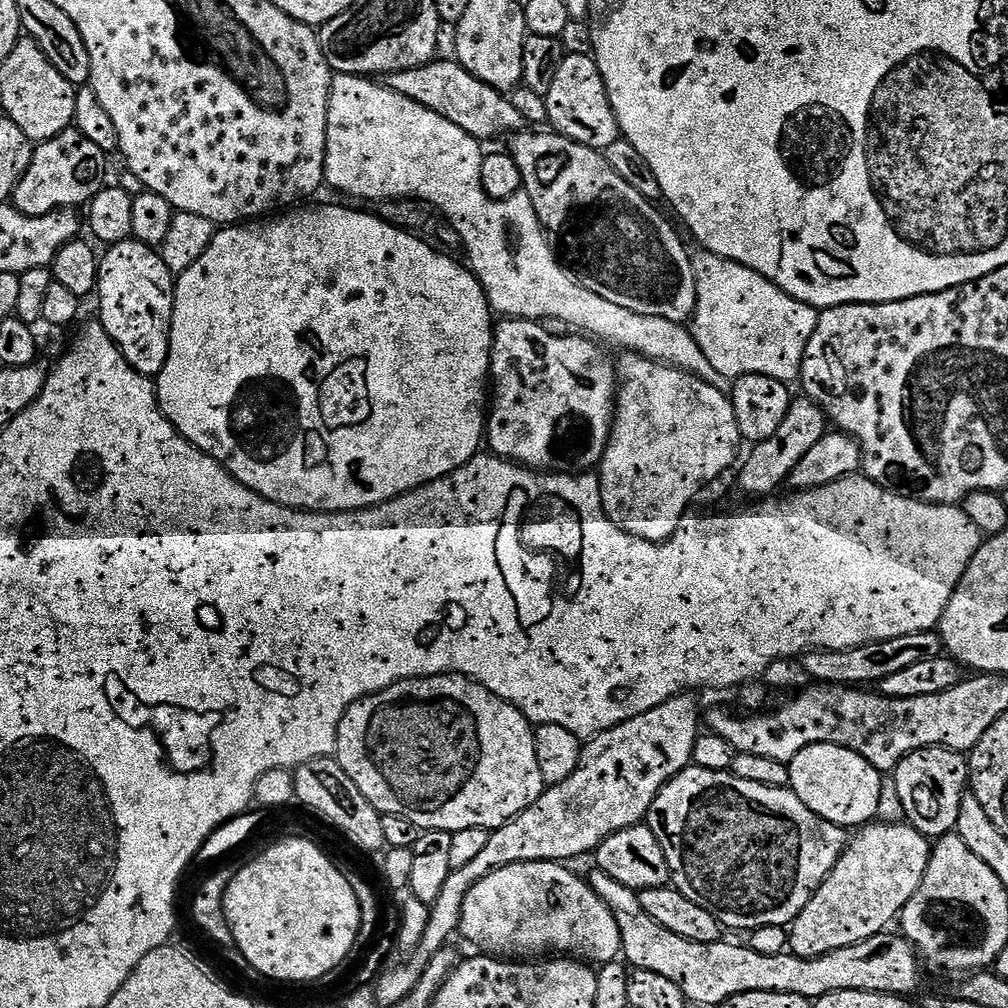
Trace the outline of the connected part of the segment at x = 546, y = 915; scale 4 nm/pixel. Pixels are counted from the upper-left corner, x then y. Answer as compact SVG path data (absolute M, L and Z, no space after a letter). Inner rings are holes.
M511 864L490 873L489 876L483 876L464 896L464 905L460 911L459 935L464 935L476 950L494 957L503 954L508 958L540 958L543 957L540 956L543 952L552 952L548 954L567 954L593 965L611 965L615 961L612 959L615 956L619 957L622 952L618 922L615 921L614 914L608 909L606 902L596 893L595 887L589 881L587 884L581 876L575 871L568 876L568 900L564 900L564 896L556 896L556 876L552 876L552 880L540 880L540 876L532 880L532 868L525 864ZM576 904L580 904L578 930Z

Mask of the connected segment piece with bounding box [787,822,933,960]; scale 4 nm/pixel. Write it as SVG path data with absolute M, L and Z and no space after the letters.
M873 822L861 827L855 836L856 841L839 853L837 864L820 888L807 897L808 905L803 905L791 921L787 947L801 960L824 956L880 935L904 911L927 874L933 845L911 824Z

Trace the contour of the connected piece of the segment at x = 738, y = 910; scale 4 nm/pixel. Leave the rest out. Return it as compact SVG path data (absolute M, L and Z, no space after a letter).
M689 766L684 771L677 774L673 780L668 781L668 785L659 792L654 798L652 804L660 804L659 798L664 796L670 796L672 798L672 810L674 808L680 808L682 802L686 800L686 814L684 816L662 816L662 818L668 818L664 820L662 824L668 826L668 830L672 832L670 840L672 842L678 842L678 848L674 848L676 844L672 842L666 842L664 840L664 847L662 850L666 854L666 862L668 863L668 870L670 873L671 883L679 892L686 898L690 898L690 902L694 902L694 906L702 906L702 910L706 910L714 917L720 925L725 929L728 928L772 928L775 924L787 925L789 921L797 915L798 904L792 901L792 895L798 892L798 860L799 860L799 834L798 830L792 824L791 819L785 818L783 820L780 816L771 816L768 812L763 812L762 809L756 808L756 804L752 800L747 800L738 789L738 781L736 777L729 774L727 771L712 772L710 769L704 769L697 766Z

